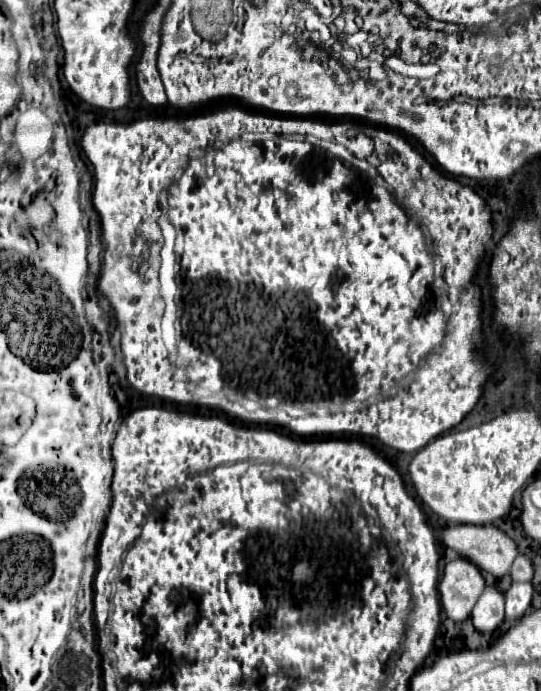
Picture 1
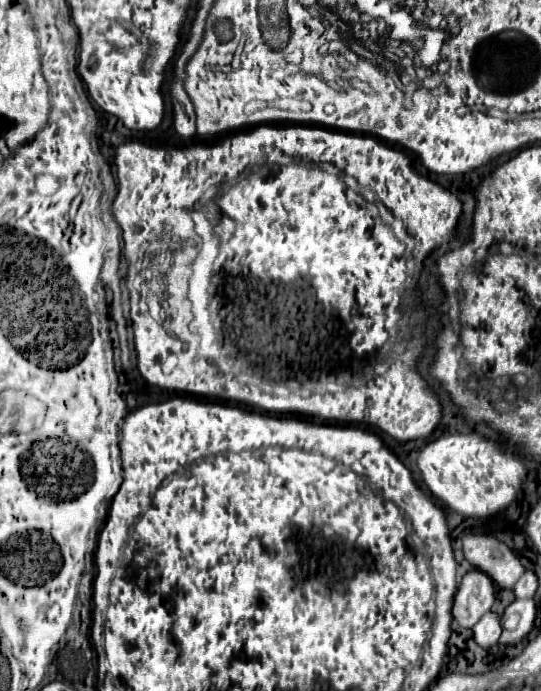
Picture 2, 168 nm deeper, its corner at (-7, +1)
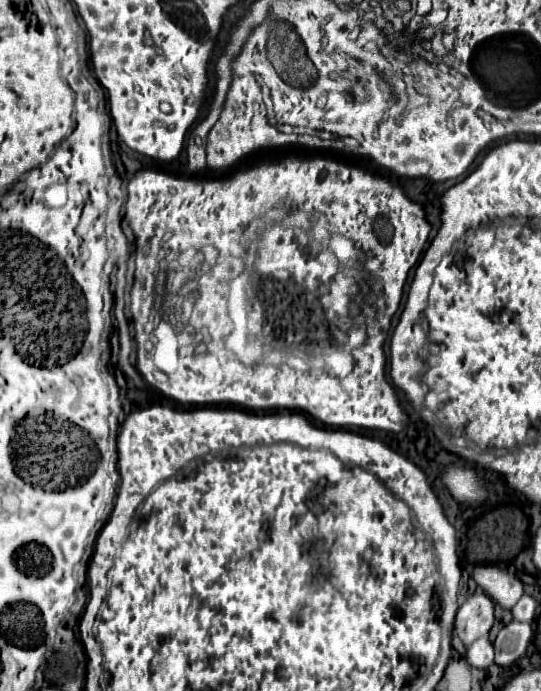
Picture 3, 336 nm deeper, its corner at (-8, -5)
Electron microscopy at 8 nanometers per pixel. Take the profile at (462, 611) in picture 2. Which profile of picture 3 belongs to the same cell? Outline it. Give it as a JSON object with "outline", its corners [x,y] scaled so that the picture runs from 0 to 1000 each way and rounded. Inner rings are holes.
{"outline":[[[880,857],[861,865],[861,871],[847,880],[843,889],[843,918],[858,929],[858,935],[869,935],[880,923],[898,920],[913,903],[913,871],[902,860]]]}

